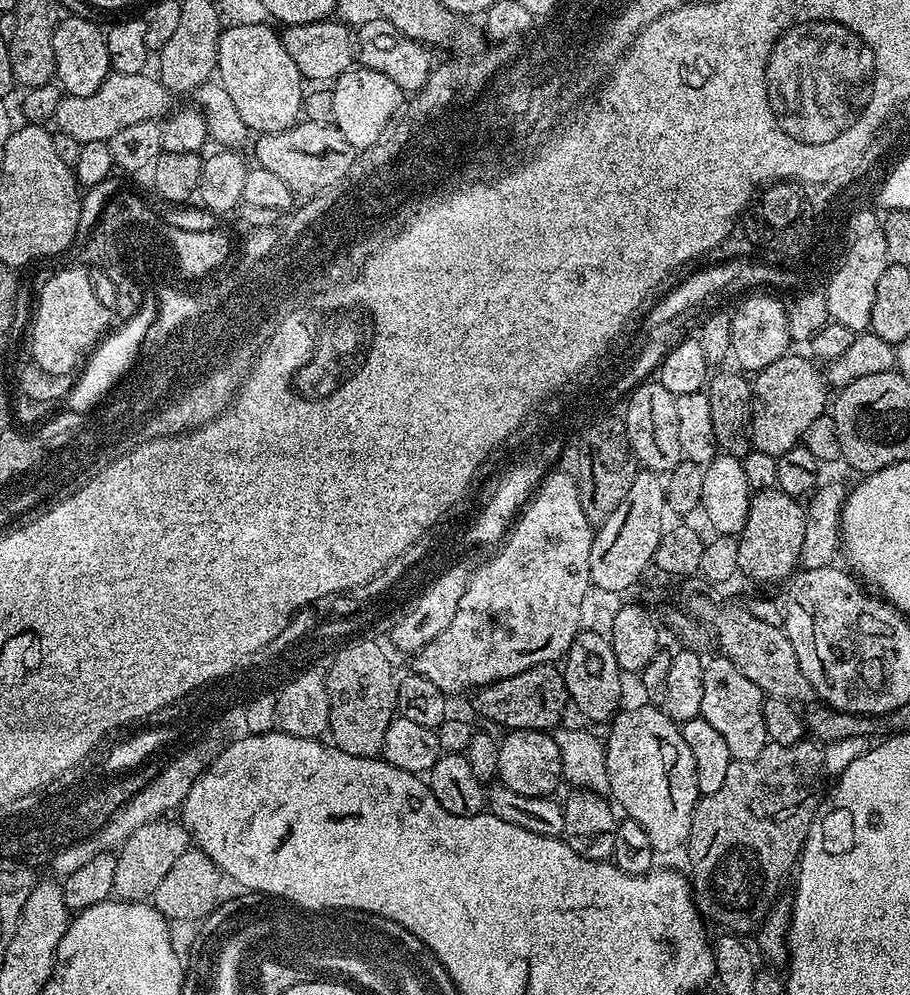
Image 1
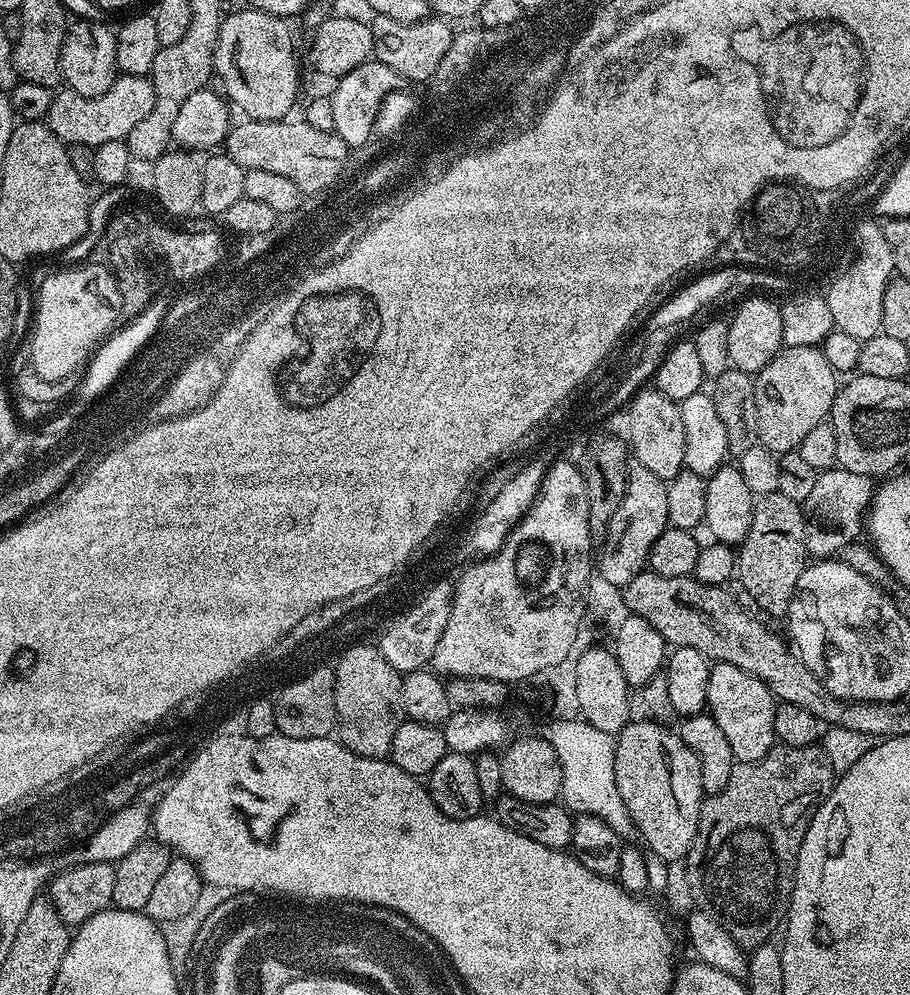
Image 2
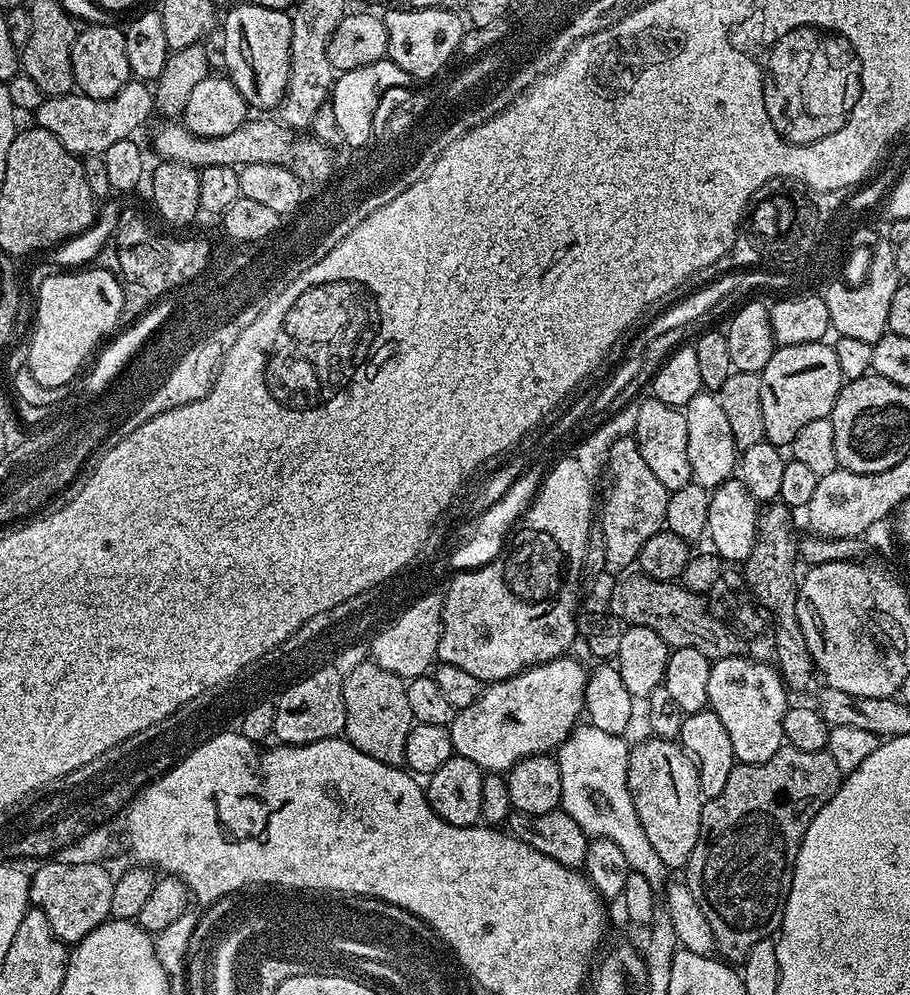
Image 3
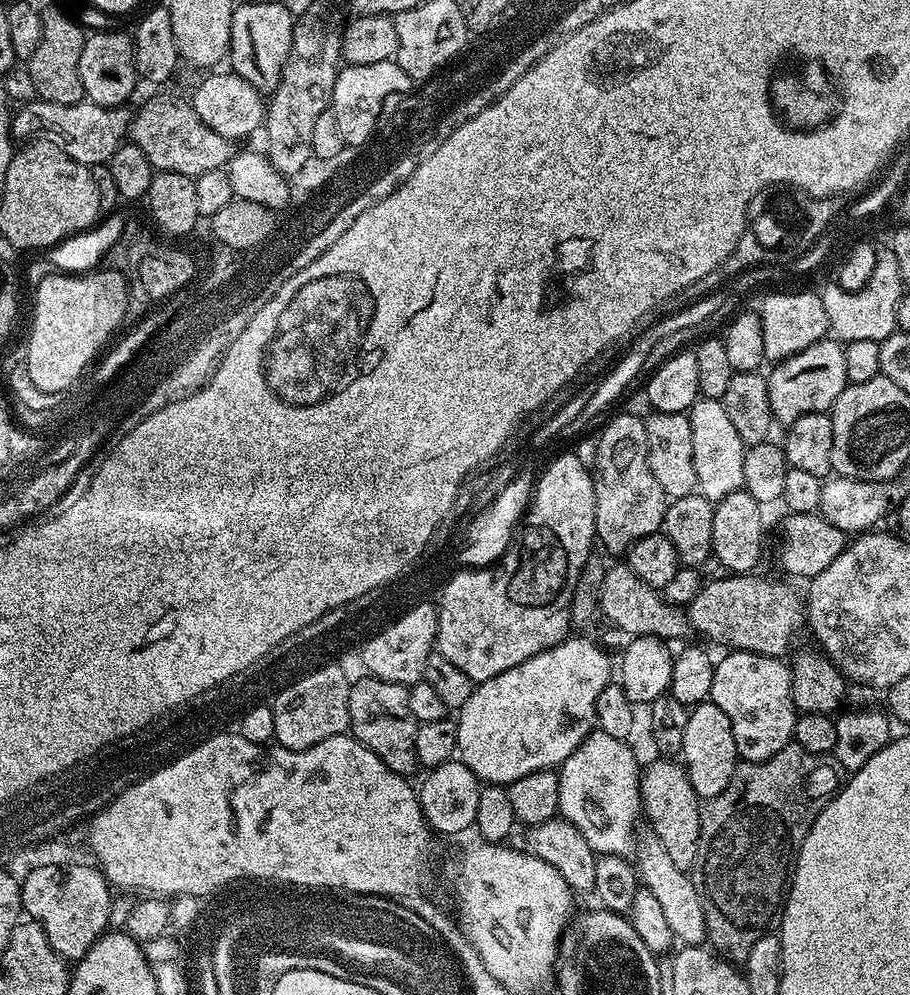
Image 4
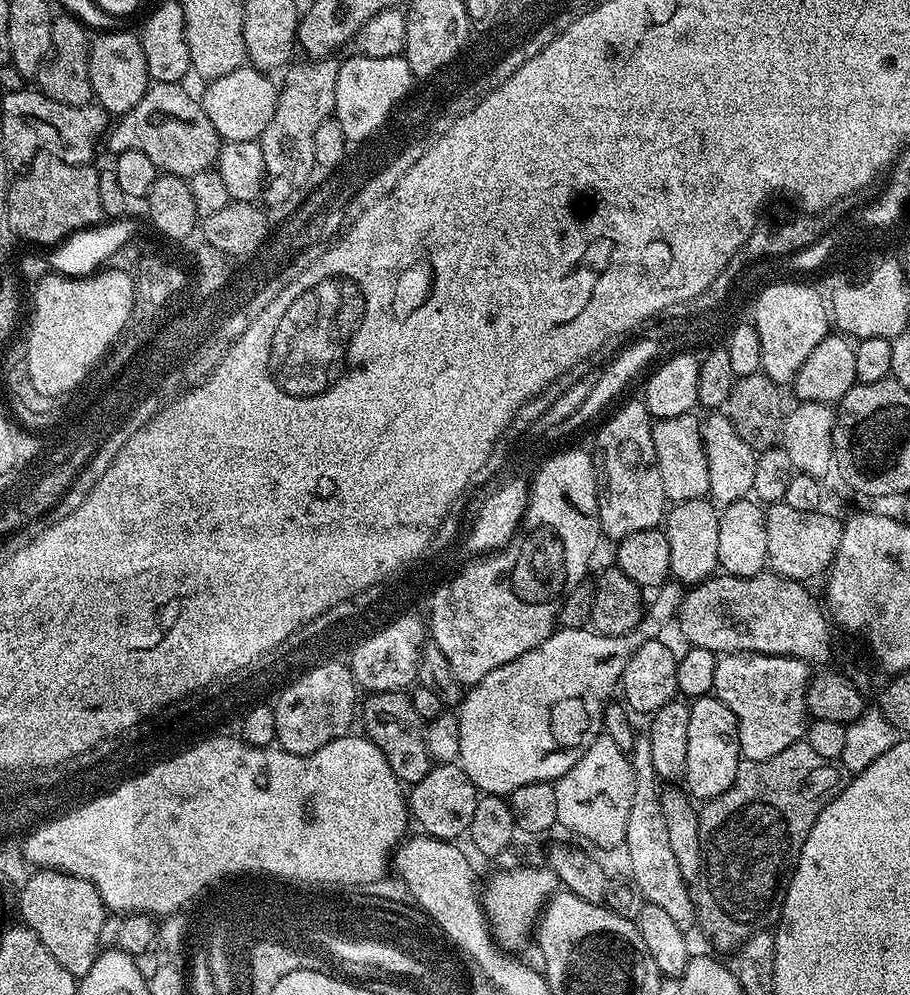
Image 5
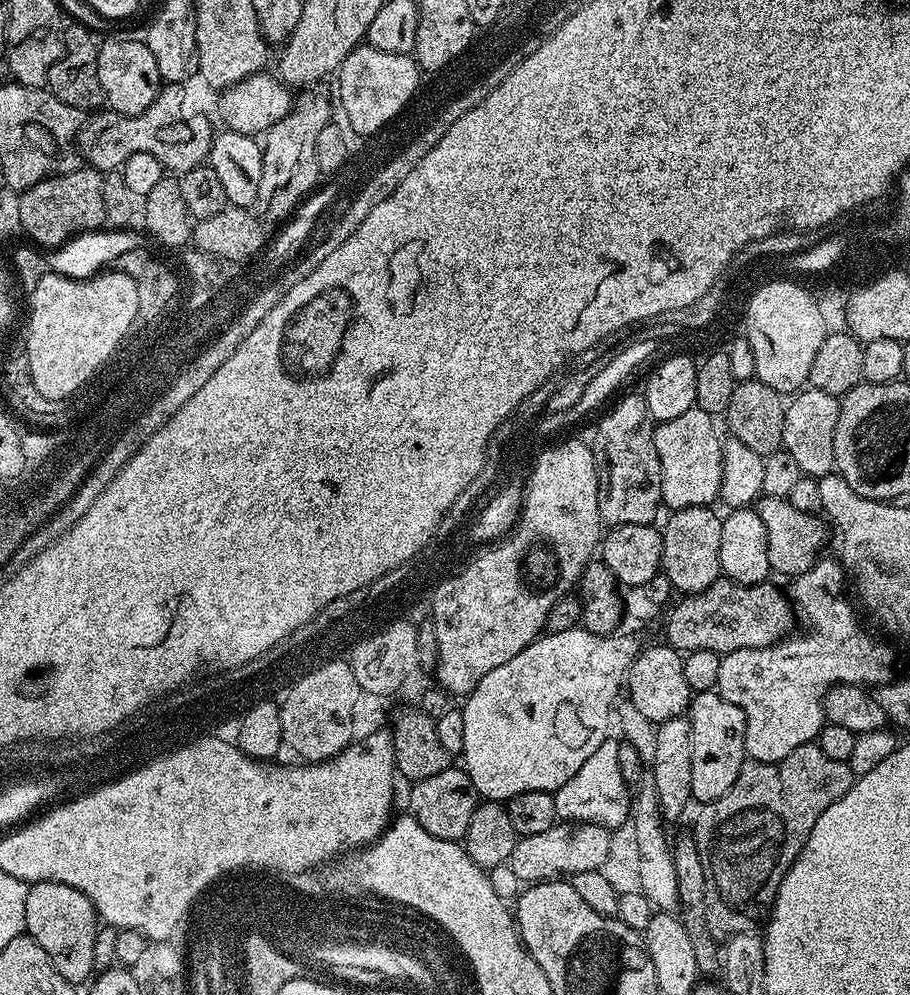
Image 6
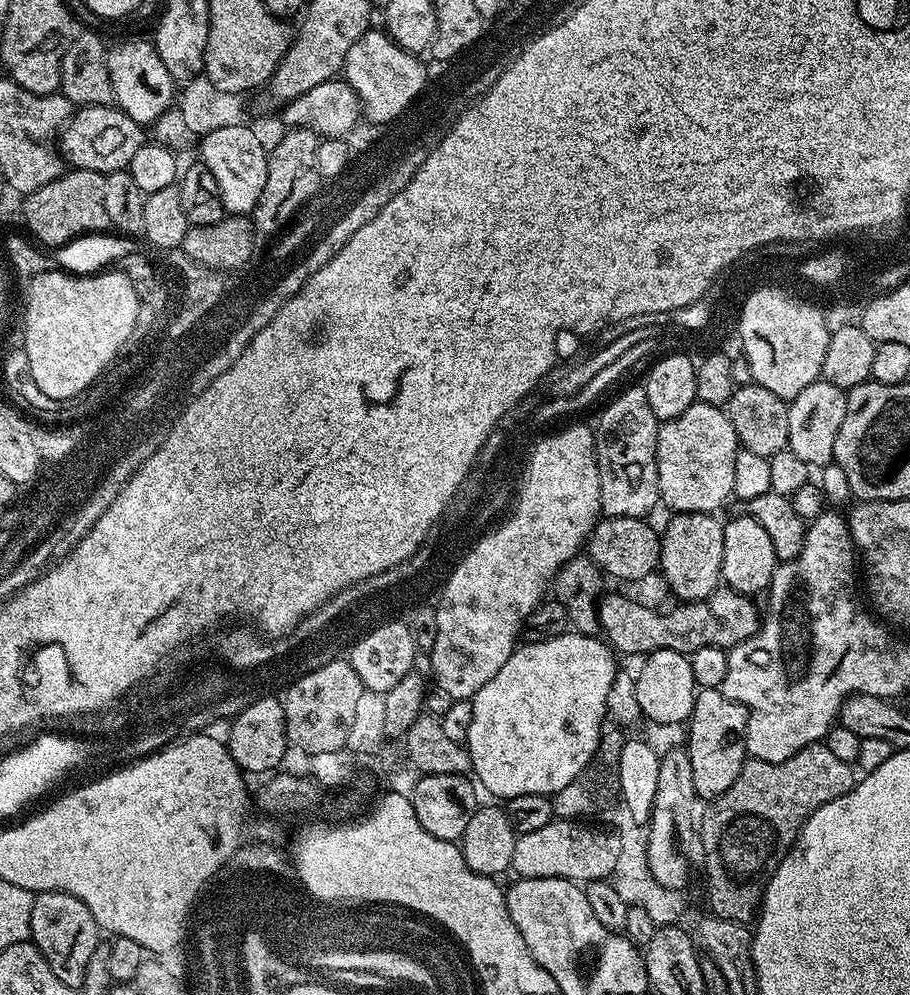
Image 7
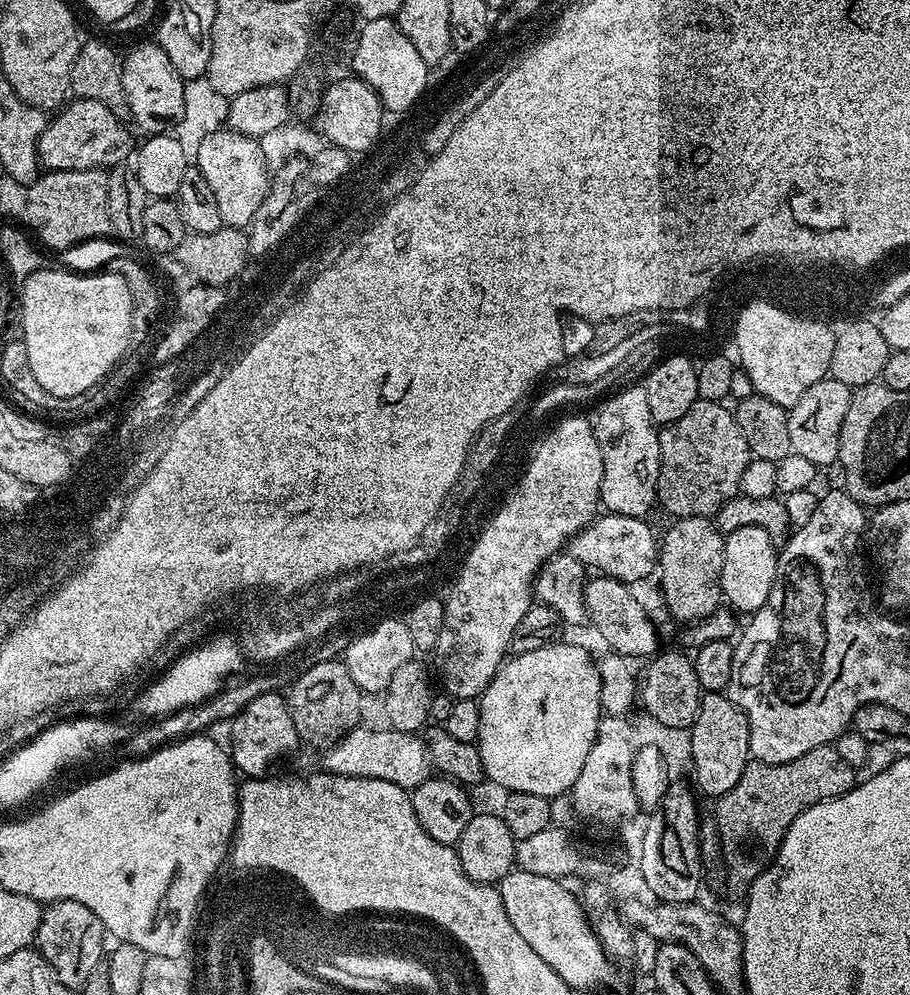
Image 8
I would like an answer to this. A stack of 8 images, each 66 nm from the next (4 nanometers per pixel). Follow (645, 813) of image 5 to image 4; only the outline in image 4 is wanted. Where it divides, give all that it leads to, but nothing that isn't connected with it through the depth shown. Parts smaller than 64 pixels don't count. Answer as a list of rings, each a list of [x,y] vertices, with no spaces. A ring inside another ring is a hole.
[[[651,834],[639,837],[638,847],[634,853],[634,864],[643,887],[648,888],[650,894],[654,894],[654,898],[658,898],[662,906],[662,915],[665,916],[673,937],[684,946],[703,945],[708,935],[706,914],[702,914],[702,902],[698,898],[698,890],[691,875],[674,866],[670,854],[666,854],[666,846],[662,846],[660,839]]]

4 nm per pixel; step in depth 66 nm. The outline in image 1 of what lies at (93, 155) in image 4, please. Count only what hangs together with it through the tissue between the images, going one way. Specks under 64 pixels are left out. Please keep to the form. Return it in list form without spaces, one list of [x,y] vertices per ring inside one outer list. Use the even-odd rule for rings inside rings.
[[[112,72],[98,86],[94,94],[85,96],[61,95],[58,110],[54,117],[55,127],[62,134],[70,134],[80,144],[86,142],[102,142],[114,138],[118,130],[126,130],[126,126],[138,126],[138,122],[147,120],[159,121],[173,111],[173,93],[161,84],[155,75],[148,76],[144,72],[138,74],[118,74]]]

